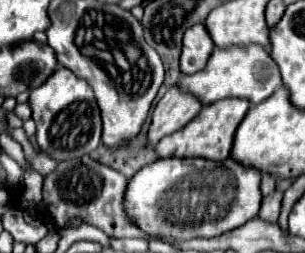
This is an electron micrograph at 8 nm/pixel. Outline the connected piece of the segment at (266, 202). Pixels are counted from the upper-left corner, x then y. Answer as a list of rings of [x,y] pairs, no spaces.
[[[274,191],[272,195],[268,195],[262,199],[260,211],[258,211],[258,219],[262,221],[276,221],[278,213],[280,213],[280,201],[282,201],[283,193]]]

